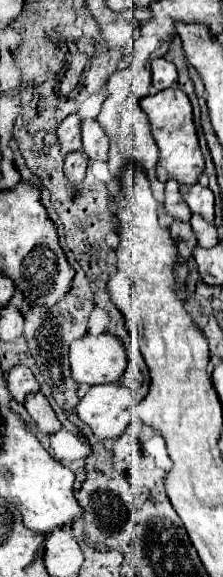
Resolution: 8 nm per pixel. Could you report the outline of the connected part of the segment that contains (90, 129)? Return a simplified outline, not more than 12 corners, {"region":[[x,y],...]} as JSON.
{"region":[[98,120],[82,122],[84,152],[108,160],[108,134]]}

